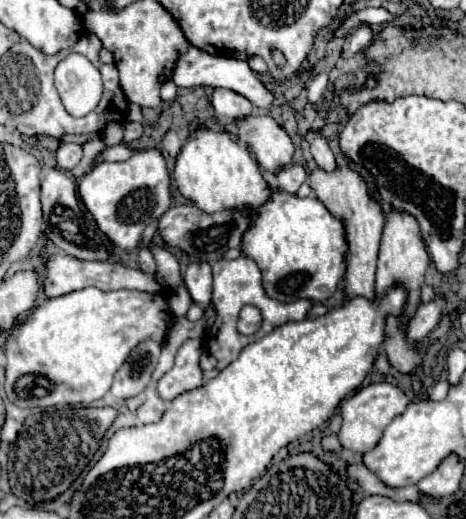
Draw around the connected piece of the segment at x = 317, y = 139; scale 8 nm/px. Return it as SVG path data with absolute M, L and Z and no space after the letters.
M306 131L304 139L310 143L310 151L312 151L312 157L316 159L316 163L326 169L326 171L334 171L336 169L336 161L334 161L334 155L328 147L328 141L324 139L322 131Z

